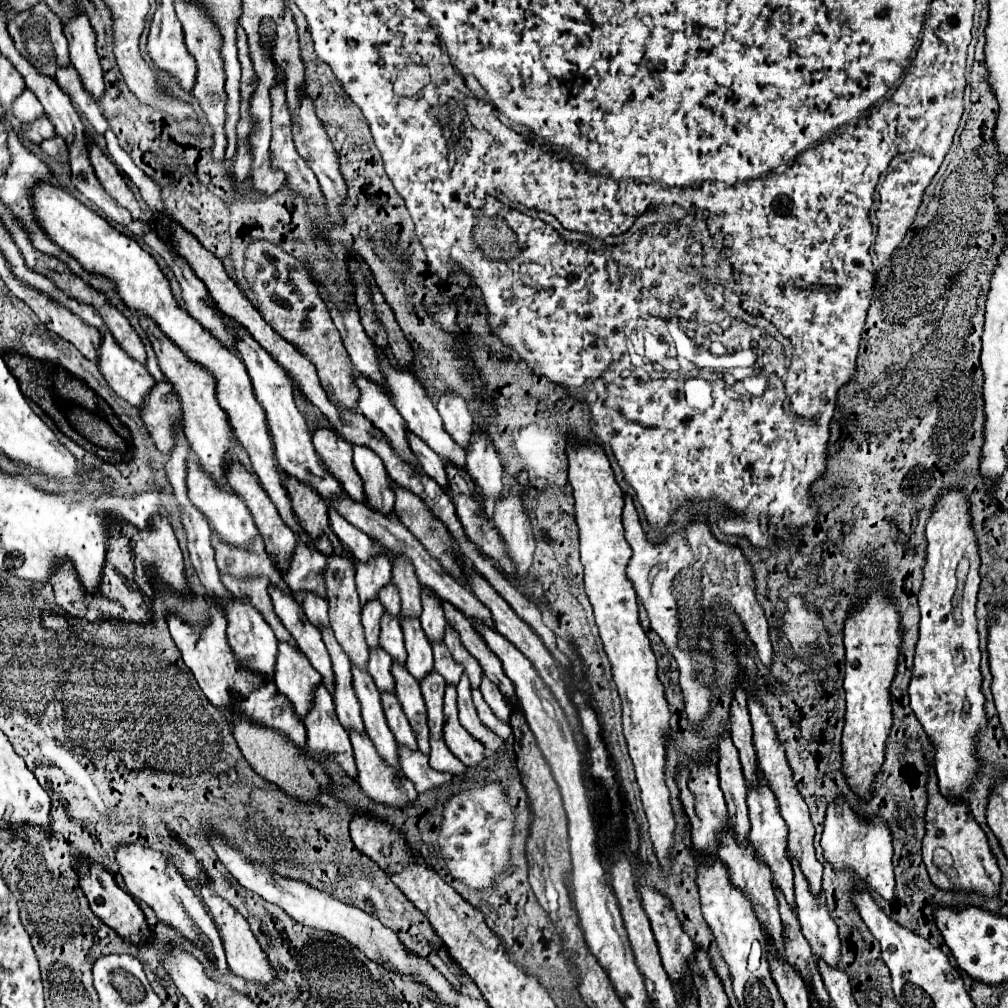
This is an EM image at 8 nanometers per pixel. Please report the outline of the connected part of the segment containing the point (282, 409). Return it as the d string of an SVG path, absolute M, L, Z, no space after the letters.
M238 326L238 330L232 330L232 332L236 334L234 346L236 346L242 362L246 364L248 376L252 380L254 398L260 402L260 406L266 412L266 424L268 424L272 444L276 446L274 452L276 452L276 462L278 462L280 470L284 474L294 476L300 482L306 482L312 488L316 488L320 492L320 496L326 500L326 504L330 504L330 498L338 498L340 494L344 494L344 490L338 484L338 480L322 466L322 462L314 450L306 420L298 412L294 398L292 398L292 380L286 376L284 368L280 368L280 364L276 364L276 360L242 326Z

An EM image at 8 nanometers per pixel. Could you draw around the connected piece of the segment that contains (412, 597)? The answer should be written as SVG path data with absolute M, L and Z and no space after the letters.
M396 556L396 564L392 566L392 582L398 586L400 598L402 598L400 616L418 618L422 612L422 604L420 604L422 584L418 582L412 564L408 564L408 560L404 560L404 556Z

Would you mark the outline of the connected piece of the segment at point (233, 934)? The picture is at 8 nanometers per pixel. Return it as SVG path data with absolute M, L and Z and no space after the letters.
M208 886L202 888L202 898L204 898L204 904L208 906L208 912L212 914L216 926L220 928L220 936L224 934L224 950L226 950L226 958L228 958L228 966L230 970L236 974L236 976L242 976L244 980L248 982L256 982L260 986L266 986L266 984L272 984L274 982L274 970L266 958L266 954L262 952L258 940L254 938L246 918L234 910L224 898L216 896Z

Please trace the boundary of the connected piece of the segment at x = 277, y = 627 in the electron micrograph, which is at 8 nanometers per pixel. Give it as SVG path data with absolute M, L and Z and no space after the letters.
M222 576L222 582L236 598L252 604L262 612L264 620L272 624L272 630L280 642L294 644L290 632L284 628L284 624L280 622L280 618L272 608L272 600L268 594L268 580L236 580L234 576Z

